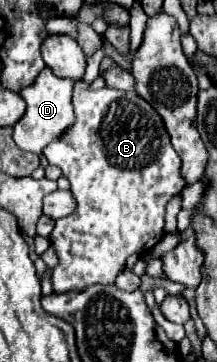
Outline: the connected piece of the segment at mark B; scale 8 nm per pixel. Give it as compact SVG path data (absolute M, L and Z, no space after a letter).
M77 81L73 89L73 107L77 121L63 139L47 145L43 155L51 165L57 165L71 183L77 199L77 209L55 221L49 239L57 251L59 263L51 269L53 293L85 291L91 285L113 285L125 269L125 259L135 253L151 251L163 237L165 205L183 191L179 175L179 155L175 153L169 133L151 103L135 91L117 91L111 87L91 89L89 83Z

